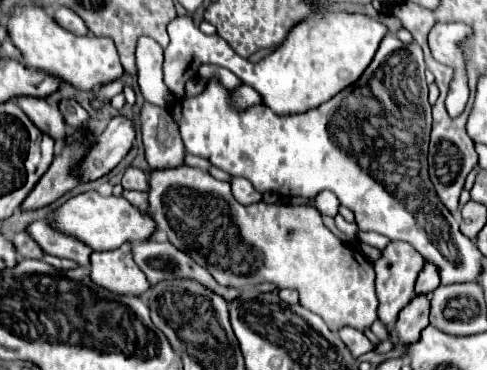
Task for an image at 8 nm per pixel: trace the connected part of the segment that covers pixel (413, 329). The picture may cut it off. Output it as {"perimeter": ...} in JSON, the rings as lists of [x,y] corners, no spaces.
{"perimeter":[[[414,296],[408,306],[404,306],[398,314],[398,320],[388,334],[394,346],[408,346],[420,338],[420,332],[428,324],[428,302],[426,296]]]}

